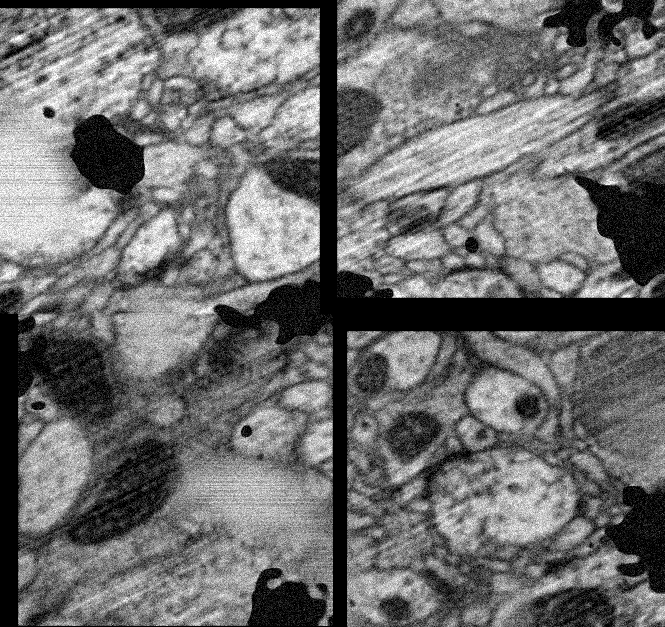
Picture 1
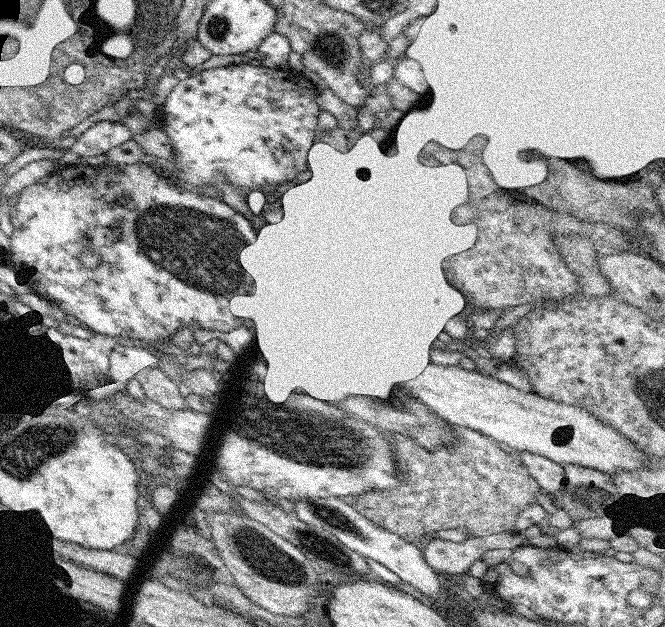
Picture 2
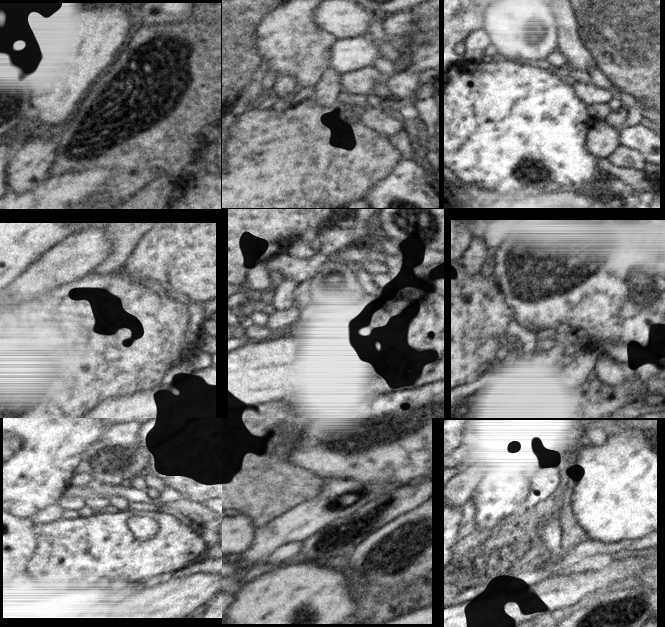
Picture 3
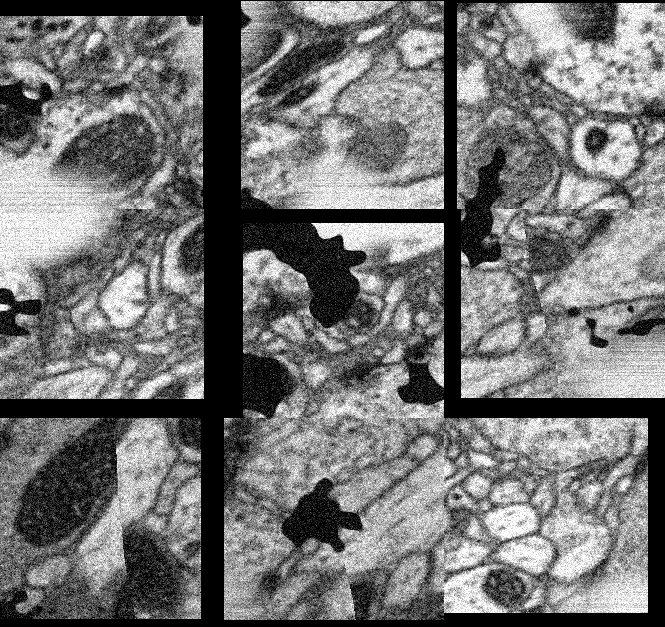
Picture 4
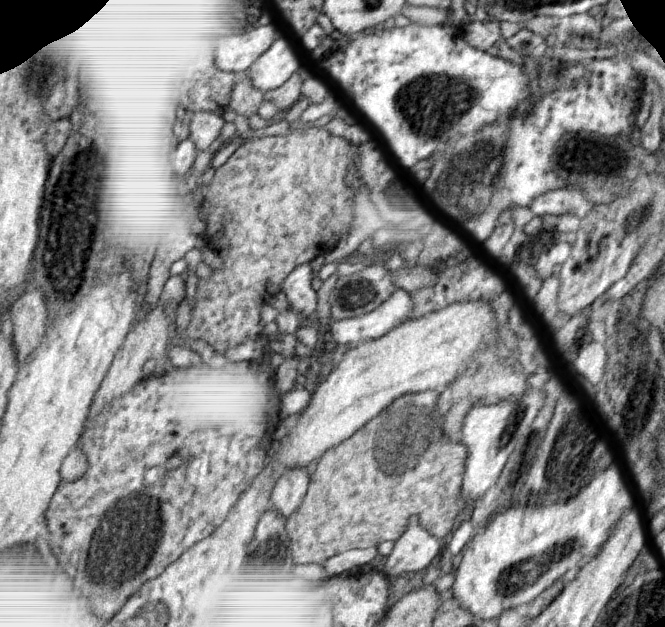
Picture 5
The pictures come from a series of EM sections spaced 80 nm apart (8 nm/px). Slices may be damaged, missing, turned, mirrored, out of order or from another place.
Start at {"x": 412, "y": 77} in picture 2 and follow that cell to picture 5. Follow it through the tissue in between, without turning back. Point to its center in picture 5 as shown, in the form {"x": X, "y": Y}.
{"x": 281, "y": 60}

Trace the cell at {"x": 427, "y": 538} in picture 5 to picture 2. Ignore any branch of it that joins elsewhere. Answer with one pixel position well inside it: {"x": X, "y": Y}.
{"x": 449, "y": 558}

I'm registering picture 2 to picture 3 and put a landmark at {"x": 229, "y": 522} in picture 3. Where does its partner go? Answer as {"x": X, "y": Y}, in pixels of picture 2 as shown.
{"x": 442, "y": 543}

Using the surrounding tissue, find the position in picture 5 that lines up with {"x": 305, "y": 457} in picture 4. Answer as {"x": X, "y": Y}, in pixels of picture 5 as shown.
{"x": 199, "y": 430}

